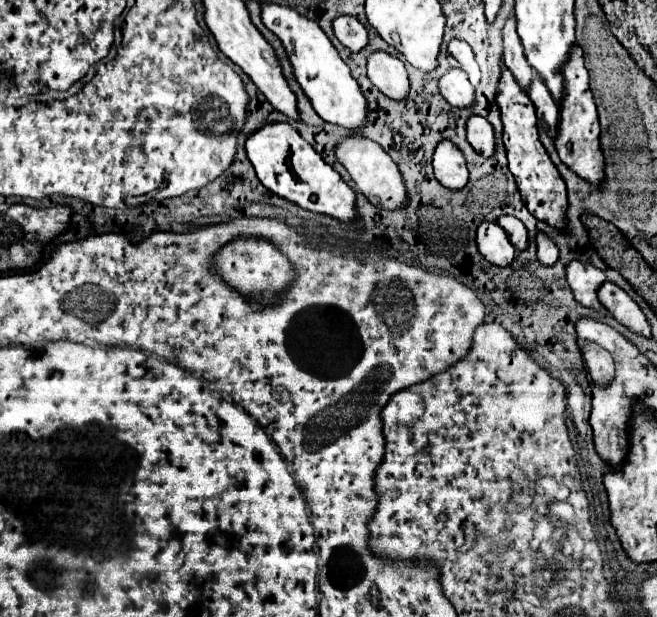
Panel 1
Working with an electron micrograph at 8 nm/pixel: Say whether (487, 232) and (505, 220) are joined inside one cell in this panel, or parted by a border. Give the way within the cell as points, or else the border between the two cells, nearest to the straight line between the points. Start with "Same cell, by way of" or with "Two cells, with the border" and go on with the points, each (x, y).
Two cells, with the border (496, 222), (502, 229), (504, 229), (506, 235), (508, 235), (508, 239), (510, 239), (510, 243), (512, 243), (512, 245), (518, 250), (518, 253)

